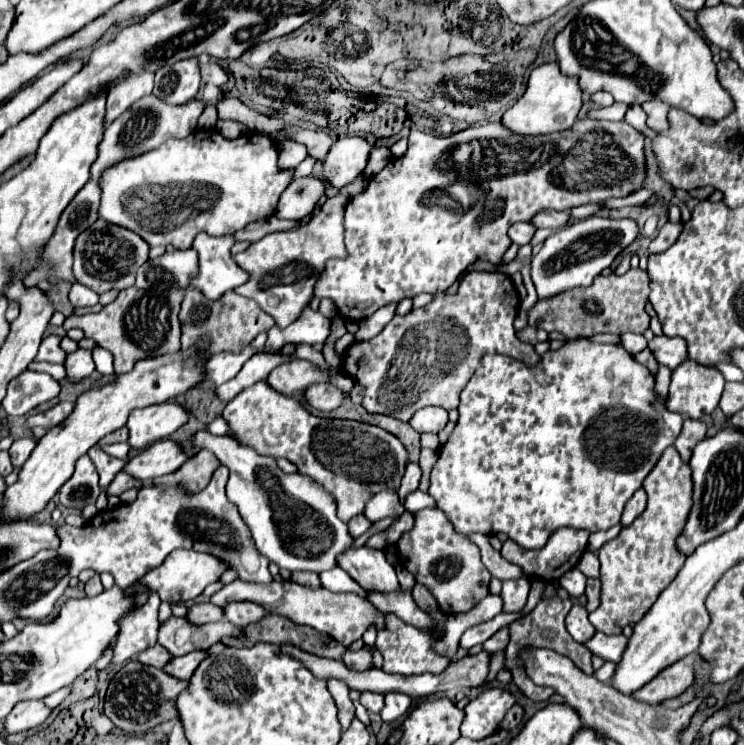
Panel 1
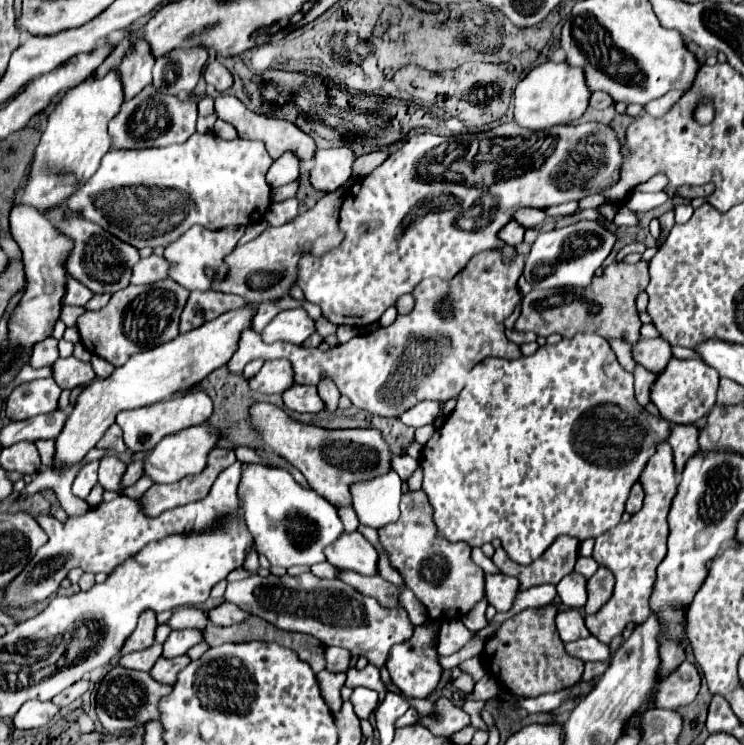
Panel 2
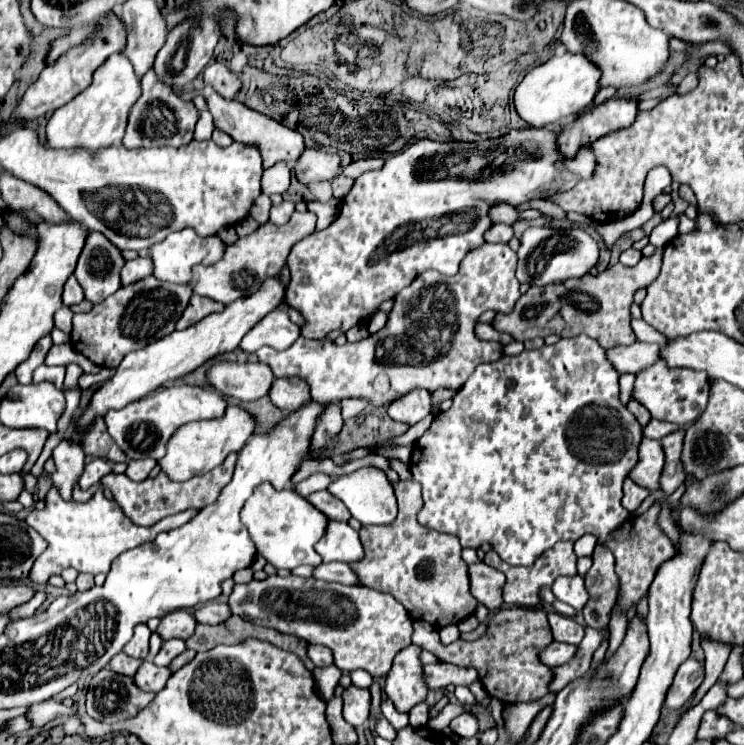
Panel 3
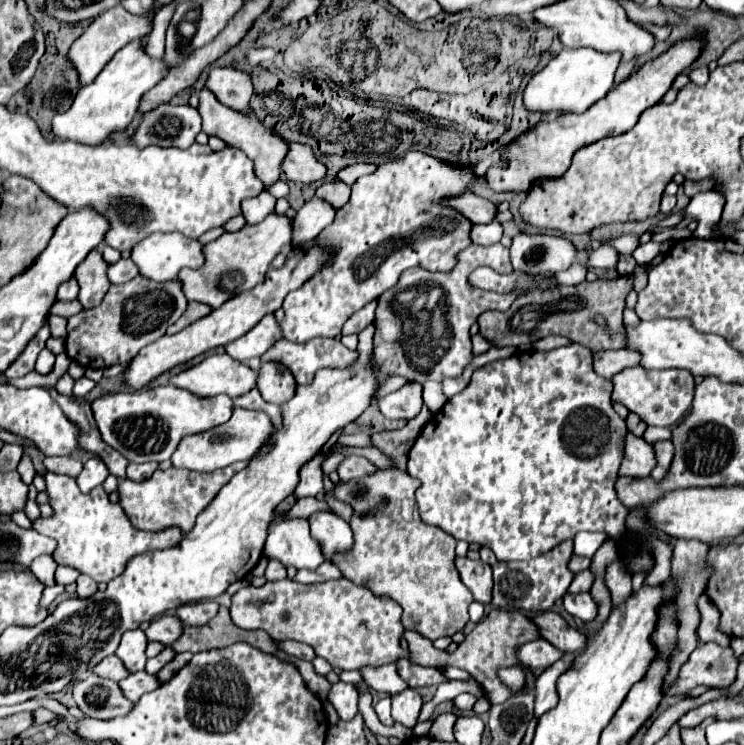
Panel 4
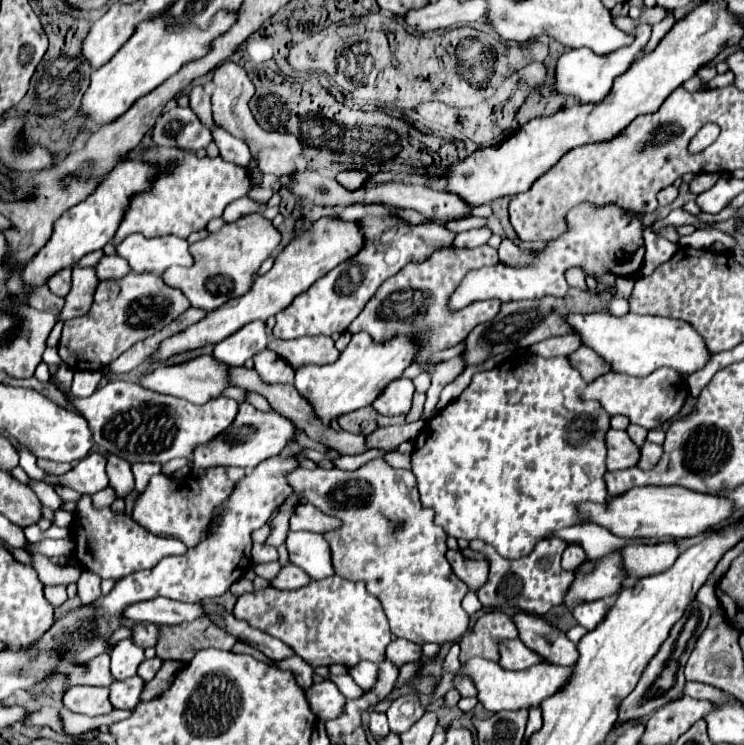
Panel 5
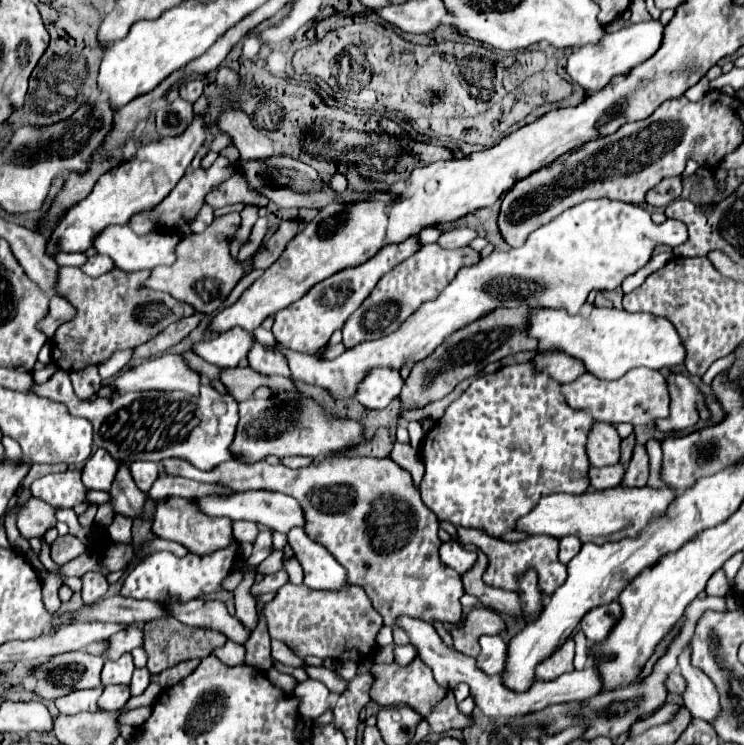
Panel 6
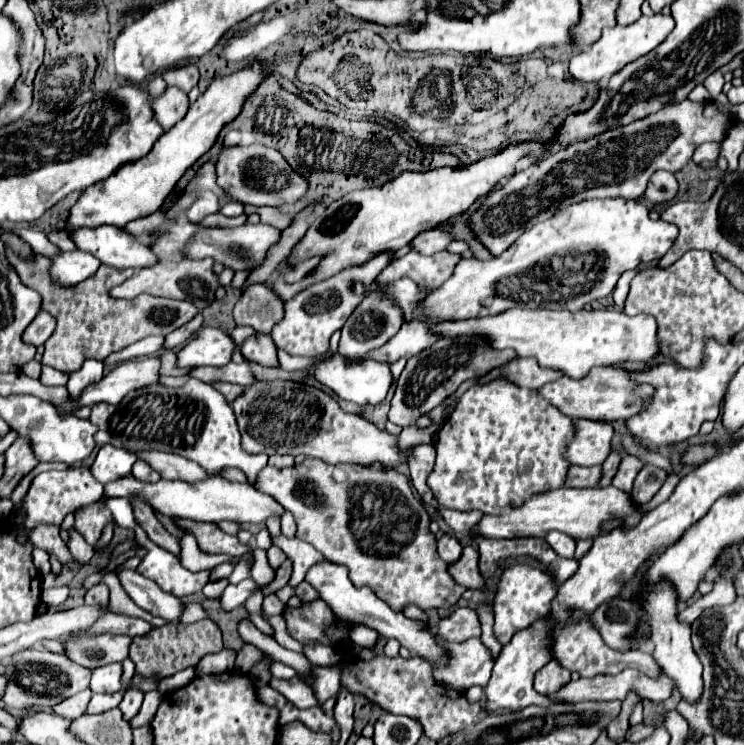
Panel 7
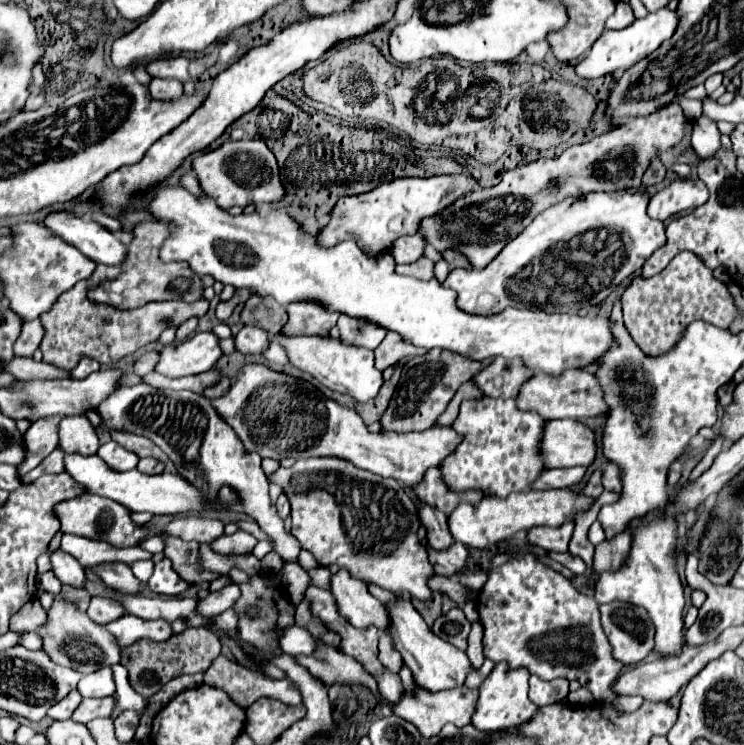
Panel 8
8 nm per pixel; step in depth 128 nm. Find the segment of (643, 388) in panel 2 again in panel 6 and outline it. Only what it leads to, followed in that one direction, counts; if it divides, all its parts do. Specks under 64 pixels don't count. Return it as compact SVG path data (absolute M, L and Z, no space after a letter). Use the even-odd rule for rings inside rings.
M634 434L628 436L626 440L622 440L622 444L620 444L620 464L622 464L622 466L628 466L628 460L630 460L630 456L632 456L634 446L636 446Z

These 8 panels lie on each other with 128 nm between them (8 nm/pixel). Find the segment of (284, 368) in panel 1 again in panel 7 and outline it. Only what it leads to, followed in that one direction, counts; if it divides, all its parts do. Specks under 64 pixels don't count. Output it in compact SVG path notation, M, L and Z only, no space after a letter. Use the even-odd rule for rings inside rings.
M154 356L144 358L144 360L122 362L120 366L110 370L108 374L104 374L104 378L100 382L84 388L78 400L74 400L70 396L66 402L54 404L54 408L62 416L68 416L76 408L94 406L98 402L118 404L124 398L124 394L128 394L130 390L138 390L138 388L144 388L148 384L158 382L158 366L160 366L158 358L154 358Z

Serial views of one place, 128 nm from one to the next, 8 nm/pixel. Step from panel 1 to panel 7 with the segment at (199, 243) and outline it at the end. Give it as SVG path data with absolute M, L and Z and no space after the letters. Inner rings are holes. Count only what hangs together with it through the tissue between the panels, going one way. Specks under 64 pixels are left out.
M116 226L74 228L68 236L78 250L94 254L102 264L112 268L144 268L156 264L150 244L134 240L128 232Z

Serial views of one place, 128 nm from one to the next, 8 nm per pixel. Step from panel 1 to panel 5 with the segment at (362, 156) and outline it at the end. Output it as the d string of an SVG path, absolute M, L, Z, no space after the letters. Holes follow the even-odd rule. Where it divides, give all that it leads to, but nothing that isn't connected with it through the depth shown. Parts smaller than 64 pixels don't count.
M224 62L220 64L216 70L214 70L214 94L212 94L212 116L214 116L214 122L230 132L232 136L244 140L250 148L250 154L252 154L252 160L256 162L258 170L262 174L274 174L278 178L284 178L284 176L290 176L292 170L296 170L296 164L294 164L294 158L302 154L302 146L298 142L296 136L292 134L280 134L280 132L268 132L264 128L258 126L258 122L254 120L250 108L248 108L248 102L254 94L254 84L250 82L246 70L234 62Z

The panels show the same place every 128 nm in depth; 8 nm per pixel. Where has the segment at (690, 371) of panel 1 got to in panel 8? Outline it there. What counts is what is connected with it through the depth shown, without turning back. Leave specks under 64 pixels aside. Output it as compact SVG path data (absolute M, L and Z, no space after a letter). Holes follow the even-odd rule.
M566 370L560 376L552 376L546 372L534 372L532 378L520 386L516 404L520 410L538 412L546 420L554 420L554 418L586 420L586 418L594 418L594 416L608 412L608 406L604 404L604 396L600 394L600 386L596 384L594 374L582 372L582 370Z

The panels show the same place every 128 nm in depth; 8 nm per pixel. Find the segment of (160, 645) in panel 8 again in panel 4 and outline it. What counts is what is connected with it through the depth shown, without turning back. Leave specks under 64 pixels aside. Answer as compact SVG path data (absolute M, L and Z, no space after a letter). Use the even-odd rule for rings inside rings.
M220 606L218 614L204 626L184 626L182 636L170 644L174 652L202 652L210 648L226 648L236 642L246 642L254 648L260 648L262 652L274 654L276 646L274 640L260 630L242 630L238 628L232 618L228 608Z

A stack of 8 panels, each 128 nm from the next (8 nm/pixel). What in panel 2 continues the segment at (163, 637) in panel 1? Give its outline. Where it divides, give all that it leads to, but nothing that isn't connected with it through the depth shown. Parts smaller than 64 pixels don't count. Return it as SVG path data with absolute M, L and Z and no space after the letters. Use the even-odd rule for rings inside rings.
M182 630L182 632L170 632L170 636L164 642L164 658L176 658L186 654L194 644L202 642L200 630Z

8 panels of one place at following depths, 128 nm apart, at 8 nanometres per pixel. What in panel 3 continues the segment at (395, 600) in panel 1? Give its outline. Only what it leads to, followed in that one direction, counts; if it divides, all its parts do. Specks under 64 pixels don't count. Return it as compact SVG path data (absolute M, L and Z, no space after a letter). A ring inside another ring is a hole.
M322 562L314 568L312 576L324 582L340 582L340 584L358 584L356 574L348 568L346 562Z

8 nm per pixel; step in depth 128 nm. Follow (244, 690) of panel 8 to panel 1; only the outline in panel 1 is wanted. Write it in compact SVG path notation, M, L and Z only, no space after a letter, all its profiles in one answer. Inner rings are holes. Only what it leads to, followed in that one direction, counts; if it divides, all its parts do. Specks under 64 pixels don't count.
M362 692L360 694L360 704L368 712L380 712L380 708L384 706L384 696L382 694L376 694L376 692Z

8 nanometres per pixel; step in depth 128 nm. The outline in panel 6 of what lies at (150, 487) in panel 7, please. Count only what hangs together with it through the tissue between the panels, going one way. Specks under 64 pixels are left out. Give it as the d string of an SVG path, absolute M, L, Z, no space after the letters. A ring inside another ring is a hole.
M246 490L246 492L236 492L236 494L208 494L202 498L192 500L194 508L210 518L216 516L226 516L230 520L250 520L262 526L268 526L270 530L278 530L273 533L273 546L276 550L284 549L287 544L286 532L292 526L304 526L304 516L300 512L300 504L296 500L280 494L280 492L268 492L268 490Z

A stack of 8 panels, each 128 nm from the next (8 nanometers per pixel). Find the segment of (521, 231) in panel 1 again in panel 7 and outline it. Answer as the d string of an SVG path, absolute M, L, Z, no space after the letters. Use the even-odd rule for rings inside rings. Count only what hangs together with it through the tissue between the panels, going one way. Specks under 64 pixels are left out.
M432 228L432 230L426 230L426 232L420 232L412 242L412 250L418 252L418 254L436 254L436 252L442 252L448 244L450 244L450 234L440 230L440 228Z

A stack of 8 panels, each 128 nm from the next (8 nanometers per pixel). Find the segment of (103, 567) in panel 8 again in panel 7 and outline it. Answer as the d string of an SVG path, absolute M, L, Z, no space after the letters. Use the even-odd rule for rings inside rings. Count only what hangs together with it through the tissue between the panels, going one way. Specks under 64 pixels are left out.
M120 570L116 572L124 592L134 600L134 604L138 604L140 608L144 608L146 612L166 618L170 622L178 622L178 616L184 610L184 604L180 598L160 590L152 580L140 576L136 570Z

